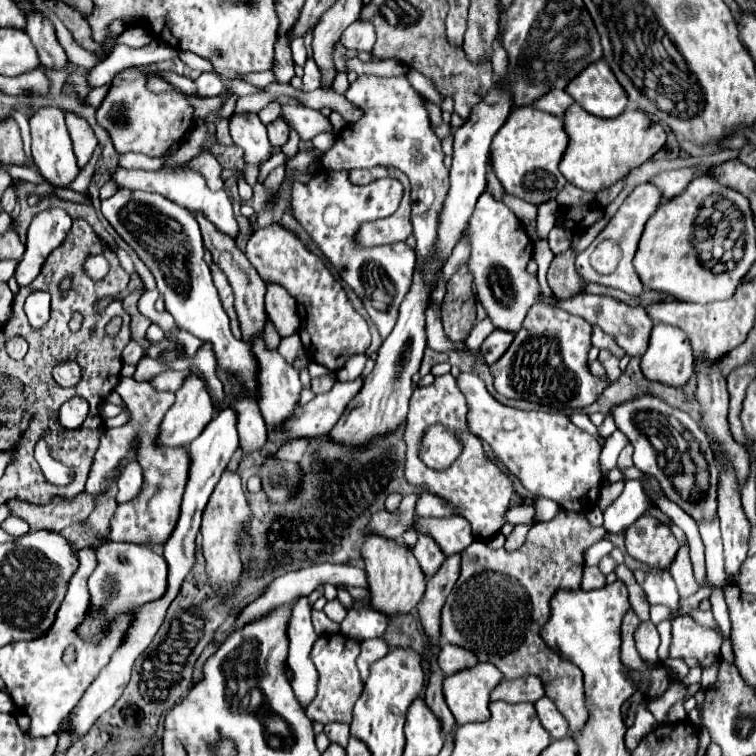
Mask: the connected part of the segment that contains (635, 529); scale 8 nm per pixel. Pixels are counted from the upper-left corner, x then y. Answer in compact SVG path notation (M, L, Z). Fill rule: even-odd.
M641 516L627 528L625 548L629 556L651 568L669 568L679 550L679 542L657 518Z

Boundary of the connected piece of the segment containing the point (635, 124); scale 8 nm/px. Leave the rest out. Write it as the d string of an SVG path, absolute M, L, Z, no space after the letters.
M571 104L563 118L569 146L561 158L561 174L565 180L581 190L597 194L599 190L625 178L629 170L647 162L667 140L661 124L655 124L645 112L625 110L617 118L597 118L585 112L579 104Z

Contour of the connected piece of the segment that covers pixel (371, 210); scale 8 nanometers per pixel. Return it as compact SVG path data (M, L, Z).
M321 168L307 184L295 182L291 198L295 220L339 272L341 280L361 298L371 322L379 330L381 340L385 340L393 330L399 314L399 304L411 286L415 250L403 242L385 248L357 248L351 242L351 232L357 232L357 228L367 220L383 218L383 212L395 212L401 196L403 186L393 178L381 178L367 186L357 186L349 180L349 172Z

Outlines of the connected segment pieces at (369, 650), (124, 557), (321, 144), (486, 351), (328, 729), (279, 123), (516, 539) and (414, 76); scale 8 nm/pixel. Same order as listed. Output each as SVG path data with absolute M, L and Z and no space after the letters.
M371 638L371 640L363 640L361 642L361 654L357 658L357 668L361 672L361 680L363 682L369 676L369 666L375 660L383 658L387 652L389 652L389 646L387 646L387 642L383 638Z
M105 542L97 548L97 568L89 578L91 592L91 612L85 624L81 626L81 636L91 638L103 630L117 612L133 612L141 604L159 600L165 594L167 584L167 564L163 556L153 554L149 548L129 542Z
M319 134L315 140L311 140L313 148L315 150L321 150L321 152L325 152L327 148L331 148L333 142L335 142L335 136L333 134Z
M495 328L481 344L481 354L485 362L487 364L497 362L505 354L505 350L511 346L511 342L513 342L513 332L501 332L499 328Z
M333 722L333 724L327 724L327 726L325 726L325 734L329 736L331 742L337 742L337 744L341 744L341 746L347 746L349 726L347 726L347 724L341 724L341 722Z
M277 118L275 122L267 124L267 136L269 136L269 142L273 146L283 146L287 142L287 136L289 136L289 130L287 130L287 124L283 118Z
M519 524L519 526L515 526L513 528L513 532L507 536L507 540L505 540L505 550L509 552L509 550L517 550L517 548L521 548L521 544L525 542L525 536L527 536L527 530L529 530L531 526L529 524Z
M409 70L409 72L405 74L405 78L409 80L409 84L411 84L417 92L421 92L425 98L429 98L433 104L439 106L439 102L441 102L443 98L439 96L439 92L435 90L435 86L433 86L433 82L431 82L429 78L425 78L423 74L419 74L417 70Z

